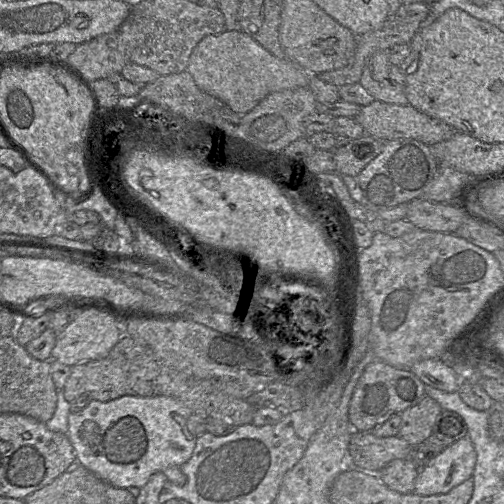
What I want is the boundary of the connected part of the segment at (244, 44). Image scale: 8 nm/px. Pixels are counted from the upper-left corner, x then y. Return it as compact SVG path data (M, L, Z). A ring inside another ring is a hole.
M242 30L205 36L192 50L186 70L203 92L222 100L236 113L250 111L272 92L307 87L312 75L292 60L277 58Z

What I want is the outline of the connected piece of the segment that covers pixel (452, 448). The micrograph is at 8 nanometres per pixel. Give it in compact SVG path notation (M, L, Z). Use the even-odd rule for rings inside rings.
M469 436L447 446L429 464L419 468L414 492L422 496L446 494L472 477L476 451Z

